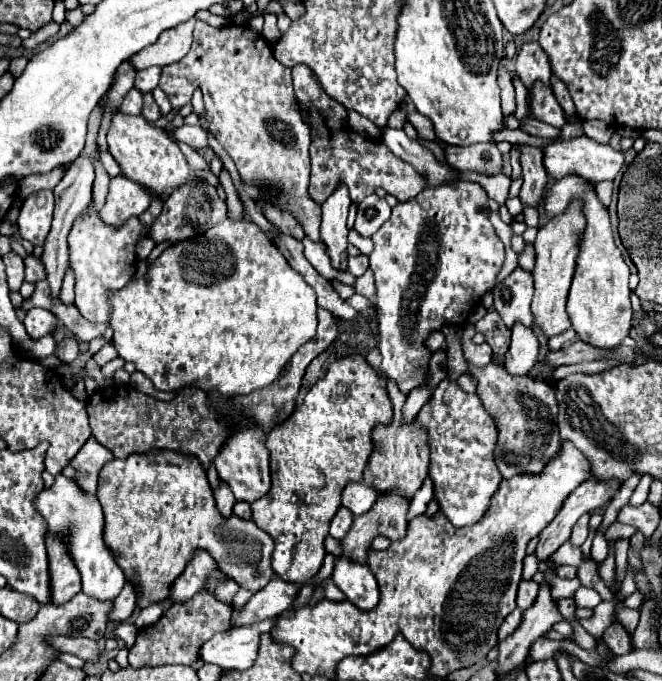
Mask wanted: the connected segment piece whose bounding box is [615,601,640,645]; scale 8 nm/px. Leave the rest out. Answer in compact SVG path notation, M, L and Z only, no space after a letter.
M623 601L617 602L615 607L618 613L618 622L628 631L631 643L633 645L632 636L639 623L640 612L638 609L630 609L624 606Z

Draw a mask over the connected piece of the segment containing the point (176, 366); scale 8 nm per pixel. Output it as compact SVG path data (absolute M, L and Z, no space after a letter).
M226 219L226 221L220 221L218 225L214 225L212 229L208 229L204 233L204 241L200 241L200 237L198 237L194 241L182 241L178 245L168 247L152 263L152 267L148 269L148 273L144 277L140 277L140 279L128 283L124 289L112 293L110 301L114 305L114 311L112 311L108 323L114 329L114 347L116 347L118 355L124 361L134 363L136 369L142 371L154 383L154 387L160 391L180 391L184 387L198 387L202 391L216 391L224 397L248 395L250 391L256 391L260 387L270 385L280 375L280 371L290 361L290 357L298 351L298 347L304 345L306 341L310 341L314 337L314 331L316 331L316 297L314 297L314 291L288 265L288 261L282 257L282 253L270 241L270 237L264 231L260 231L260 227L254 225L252 221Z

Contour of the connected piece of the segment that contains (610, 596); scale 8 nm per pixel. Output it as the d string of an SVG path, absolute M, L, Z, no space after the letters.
M590 528L588 537L581 546L585 561L580 567L577 568L577 577L579 578L582 586L596 590L602 600L616 601L617 598L615 593L608 589L603 580L600 578L597 571L597 564L591 558L590 550L595 533L596 531Z

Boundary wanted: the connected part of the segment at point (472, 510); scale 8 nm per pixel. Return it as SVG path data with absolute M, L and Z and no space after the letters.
M446 377L432 391L430 401L418 411L414 421L428 433L428 475L434 483L434 499L440 513L444 513L454 527L478 523L486 515L490 499L504 479L494 457L494 445L498 439L494 419L486 413L478 395L464 393L456 381Z

